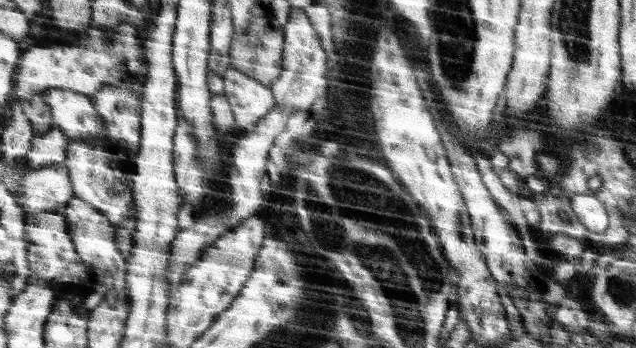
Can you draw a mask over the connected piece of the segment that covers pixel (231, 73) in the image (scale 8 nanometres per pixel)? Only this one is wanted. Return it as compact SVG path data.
M234 67L221 75L224 84L223 95L229 101L234 116L236 132L249 132L257 125L262 115L274 108L273 91L259 80Z

